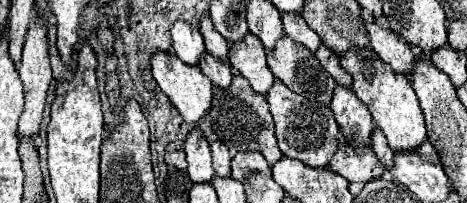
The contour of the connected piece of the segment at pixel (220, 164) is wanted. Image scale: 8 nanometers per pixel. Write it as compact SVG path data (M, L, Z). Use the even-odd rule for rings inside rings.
M212 141L210 147L212 147L212 165L214 165L216 175L228 177L230 175L230 153L228 153L228 147L224 143L220 143L220 141Z

